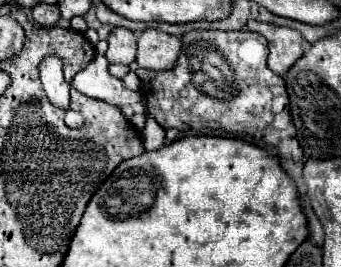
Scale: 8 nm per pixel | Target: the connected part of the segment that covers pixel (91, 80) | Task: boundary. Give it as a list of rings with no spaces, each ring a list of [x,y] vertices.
[[[96,55],[96,59],[74,77],[74,87],[80,93],[106,101],[108,105],[114,105],[118,109],[130,105],[136,113],[146,111],[140,93],[126,89],[120,79],[108,73],[108,61],[104,55]]]

